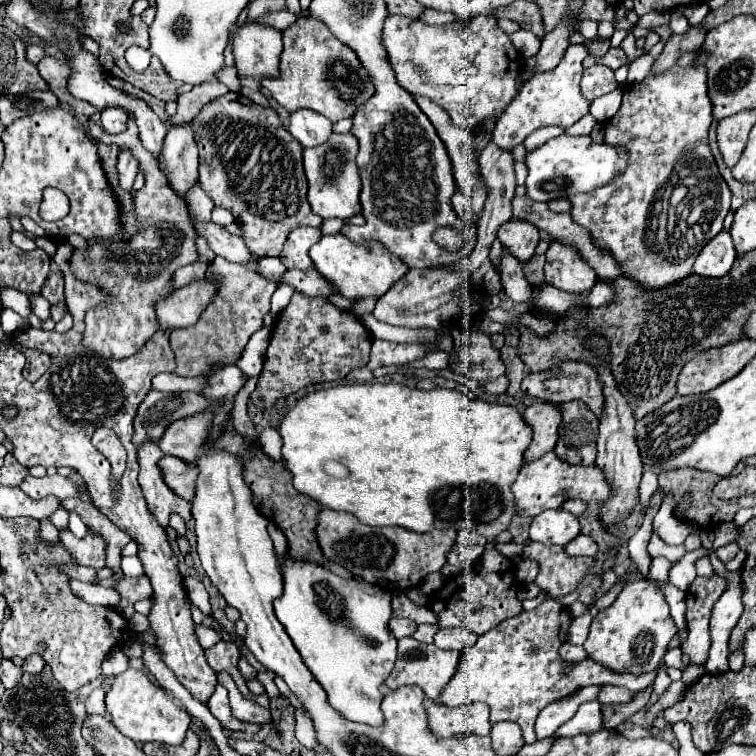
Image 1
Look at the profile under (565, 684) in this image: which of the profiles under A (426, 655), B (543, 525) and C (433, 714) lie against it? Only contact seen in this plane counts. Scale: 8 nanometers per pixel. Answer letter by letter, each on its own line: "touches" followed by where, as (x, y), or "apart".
A: touches (450, 677)
B: apart
C: touches (468, 704)

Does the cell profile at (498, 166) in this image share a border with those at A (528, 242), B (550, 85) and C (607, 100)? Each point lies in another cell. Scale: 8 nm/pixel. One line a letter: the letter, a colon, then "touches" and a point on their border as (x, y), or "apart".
A: touches (502, 224)
B: touches (500, 147)
C: apart

